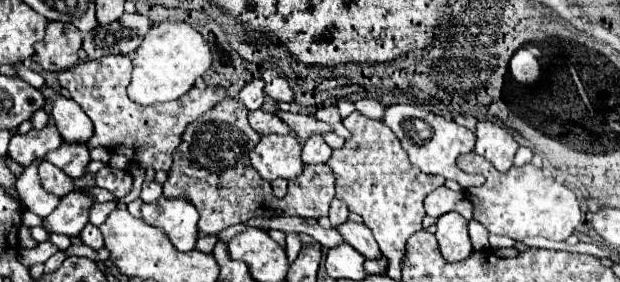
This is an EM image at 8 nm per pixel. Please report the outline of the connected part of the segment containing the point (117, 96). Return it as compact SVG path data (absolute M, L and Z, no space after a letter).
M109 54L99 60L89 60L71 70L59 72L59 84L69 90L69 96L83 108L83 112L91 118L95 126L93 136L87 142L89 150L103 146L111 154L127 156L131 164L139 164L145 170L153 168L155 172L167 172L171 168L173 152L181 142L185 126L215 104L219 104L227 96L227 90L223 86L193 86L179 100L153 106L139 106L131 102L125 92L131 80L131 68L133 66L129 56Z

